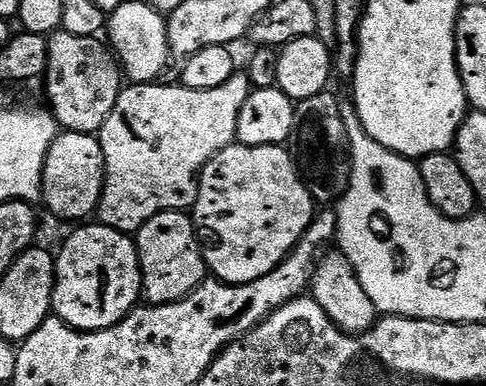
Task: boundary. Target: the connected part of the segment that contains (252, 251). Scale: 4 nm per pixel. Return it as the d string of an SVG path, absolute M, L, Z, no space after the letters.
M236 142L218 152L199 175L199 193L193 209L195 230L208 273L224 284L251 284L269 274L294 250L316 214L317 205L303 185L296 157L285 149L274 144L251 147Z

